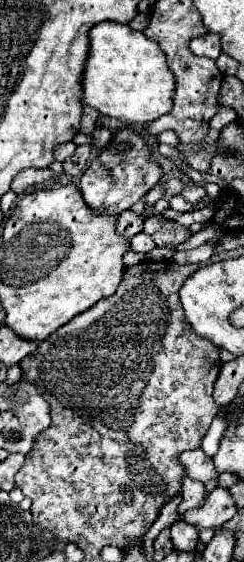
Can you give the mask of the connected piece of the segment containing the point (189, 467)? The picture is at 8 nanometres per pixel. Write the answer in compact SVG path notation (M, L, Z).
M203 449L185 451L185 455L179 457L179 461L185 465L185 471L191 479L199 479L205 483L206 493L209 494L217 487L217 469L213 467L213 459L203 453Z

